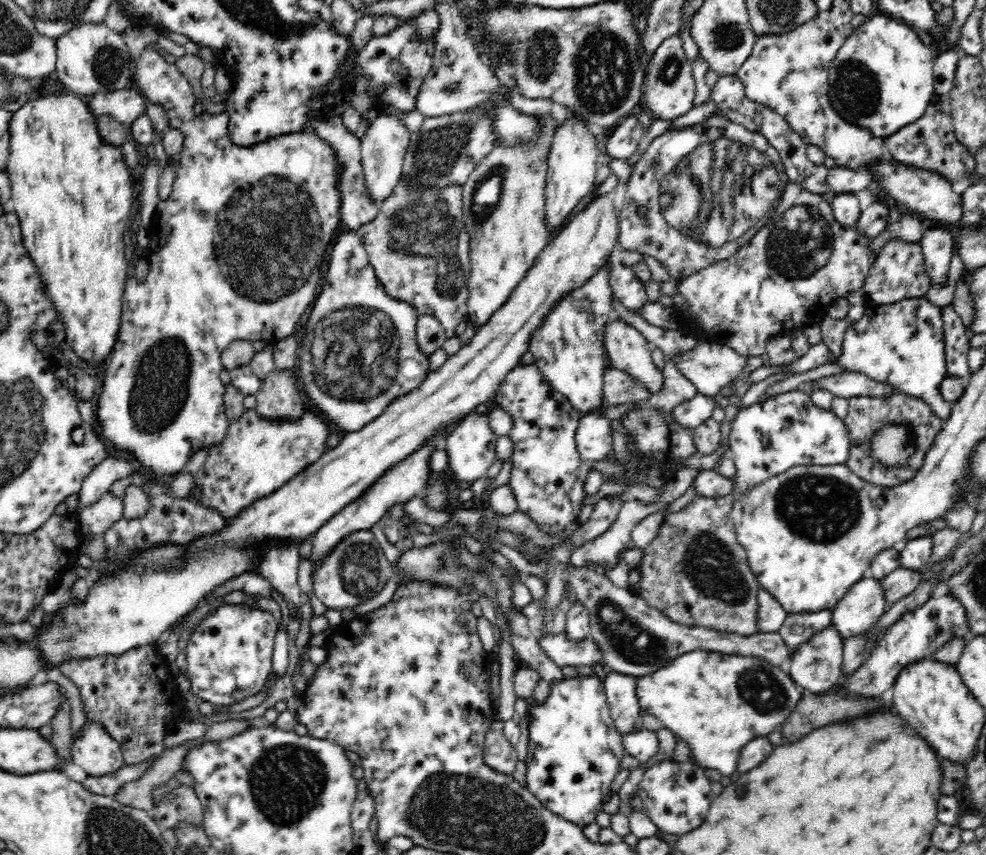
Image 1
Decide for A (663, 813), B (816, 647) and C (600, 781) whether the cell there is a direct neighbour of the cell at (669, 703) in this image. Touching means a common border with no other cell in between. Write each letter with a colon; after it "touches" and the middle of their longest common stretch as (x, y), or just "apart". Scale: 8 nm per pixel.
A: touches (697, 765)
B: touches (789, 677)
C: apart

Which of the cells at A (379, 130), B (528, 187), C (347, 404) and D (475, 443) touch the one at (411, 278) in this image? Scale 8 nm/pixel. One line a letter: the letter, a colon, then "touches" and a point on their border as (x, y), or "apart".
A: touches (392, 192)
B: touches (467, 249)
C: touches (379, 280)
D: apart

